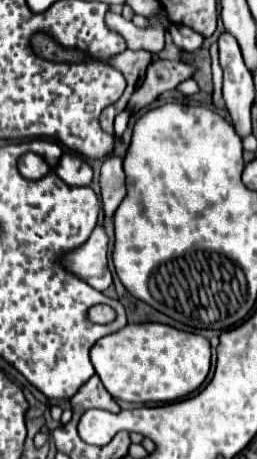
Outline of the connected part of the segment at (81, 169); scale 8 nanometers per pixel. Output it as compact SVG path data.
M65 153L59 159L59 165L55 167L55 173L67 183L67 185L91 185L93 181L93 169L87 161L83 161L77 155Z

